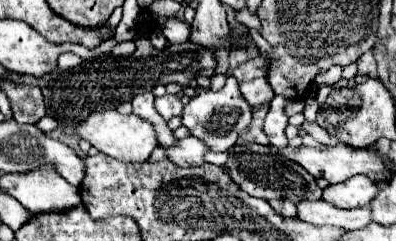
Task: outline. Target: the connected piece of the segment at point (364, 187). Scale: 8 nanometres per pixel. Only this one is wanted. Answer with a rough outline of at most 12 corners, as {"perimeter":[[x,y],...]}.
{"perimeter":[[353,176],[323,190],[337,208],[363,208],[379,192],[367,176]]}

